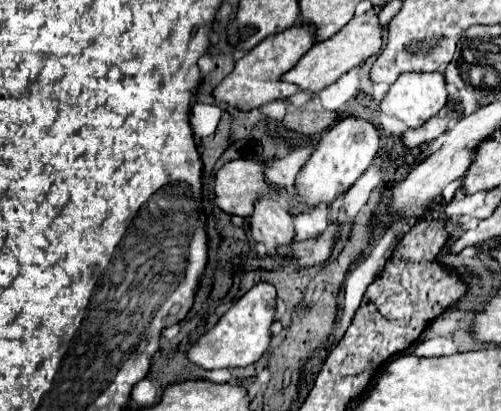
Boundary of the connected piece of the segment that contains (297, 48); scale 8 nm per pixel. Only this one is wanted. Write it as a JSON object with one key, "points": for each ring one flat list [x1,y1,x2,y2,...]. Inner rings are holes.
{"points":[[303,24,303,26,293,26,281,34,275,34,275,36,269,36,265,40,261,40,249,54,245,54,241,60,237,60,235,68,231,74,227,74,213,90,213,96,217,102,225,102,233,108,239,108,239,110,253,110,253,108,259,108,267,102,273,102,273,100,283,100,283,98,289,98,291,94,299,92,299,88,295,84,287,84,287,82,281,82,281,74,291,70,297,60,315,44,315,34,313,34,313,28]]}

